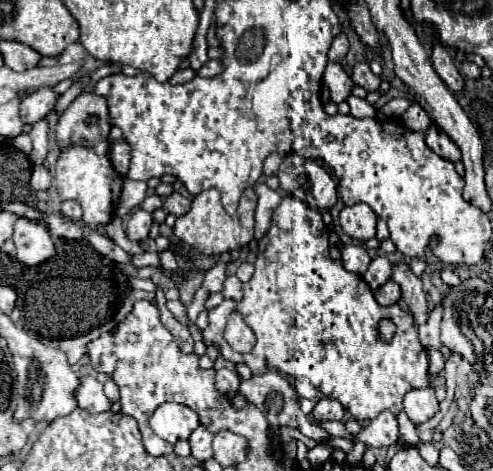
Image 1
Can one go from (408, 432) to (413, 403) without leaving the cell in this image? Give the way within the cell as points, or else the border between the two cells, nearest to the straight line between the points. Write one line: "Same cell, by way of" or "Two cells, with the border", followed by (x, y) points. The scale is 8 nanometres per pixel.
Two cells, with the border (403, 409), (404, 412), (406, 412), (406, 414), (408, 415), (408, 418), (410, 418), (410, 420), (415, 425), (417, 425)

